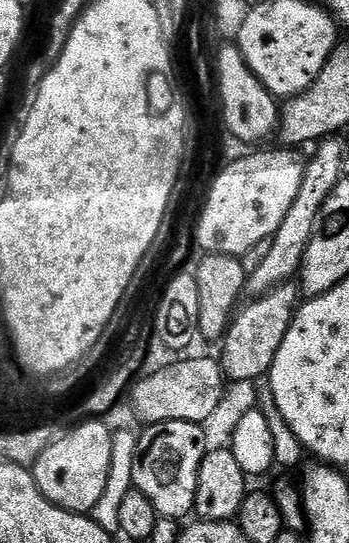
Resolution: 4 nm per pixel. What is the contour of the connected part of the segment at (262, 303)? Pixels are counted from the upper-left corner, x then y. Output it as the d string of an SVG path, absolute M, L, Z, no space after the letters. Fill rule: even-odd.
M278 285L265 295L248 300L248 305L244 304L232 316L221 342L221 364L228 382L255 381L258 377L266 378L270 374L273 359L277 359L277 351L281 351L281 343L289 331L291 320L295 318L296 308L301 301L300 290L292 285Z

